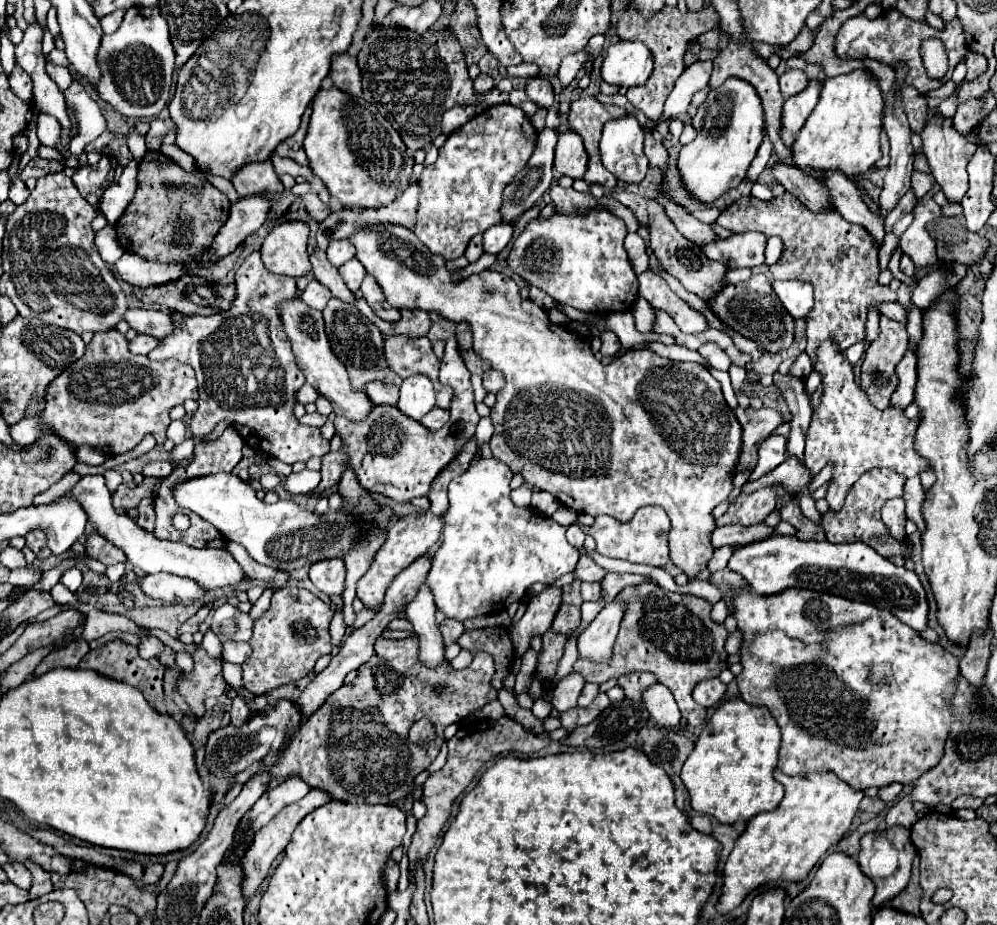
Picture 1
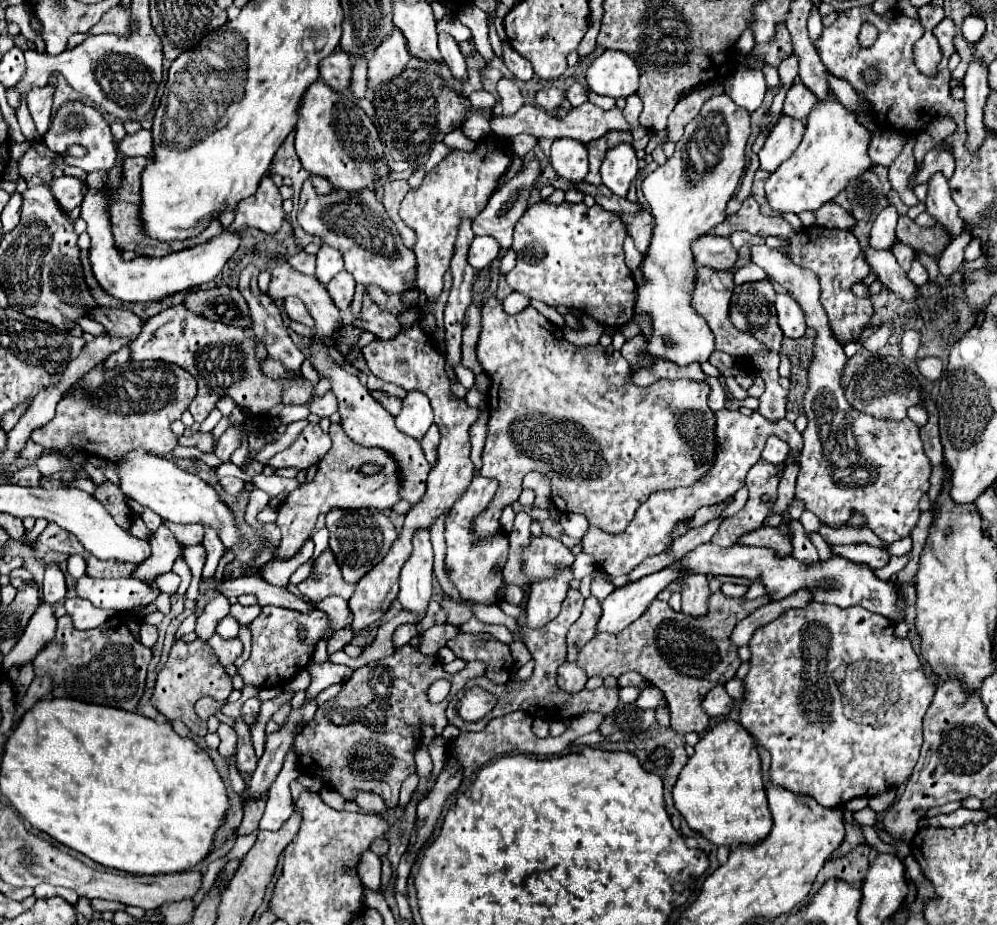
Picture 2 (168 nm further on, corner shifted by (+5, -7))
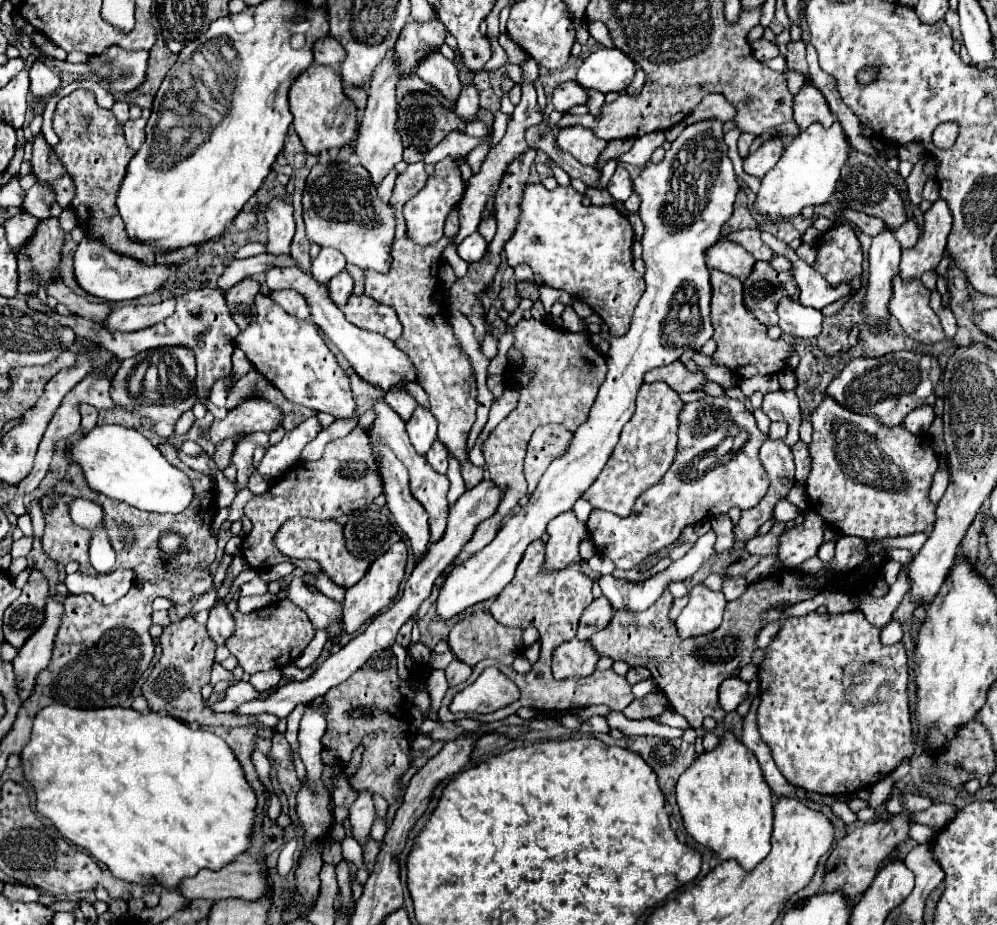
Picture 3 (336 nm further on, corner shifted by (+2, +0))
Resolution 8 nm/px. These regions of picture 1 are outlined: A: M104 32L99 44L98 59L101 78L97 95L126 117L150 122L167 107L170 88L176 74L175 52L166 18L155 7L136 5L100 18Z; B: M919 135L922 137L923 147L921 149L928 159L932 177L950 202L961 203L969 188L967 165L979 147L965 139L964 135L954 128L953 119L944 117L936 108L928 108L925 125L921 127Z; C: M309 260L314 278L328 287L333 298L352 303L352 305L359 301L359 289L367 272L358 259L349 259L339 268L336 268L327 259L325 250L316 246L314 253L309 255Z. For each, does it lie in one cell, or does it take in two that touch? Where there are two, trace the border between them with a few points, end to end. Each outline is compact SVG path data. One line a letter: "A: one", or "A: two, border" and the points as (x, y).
A: two, border (125, 11), (115, 31), (105, 34)
B: one
C: two, border (339, 268), (339, 274), (345, 284), (358, 295)

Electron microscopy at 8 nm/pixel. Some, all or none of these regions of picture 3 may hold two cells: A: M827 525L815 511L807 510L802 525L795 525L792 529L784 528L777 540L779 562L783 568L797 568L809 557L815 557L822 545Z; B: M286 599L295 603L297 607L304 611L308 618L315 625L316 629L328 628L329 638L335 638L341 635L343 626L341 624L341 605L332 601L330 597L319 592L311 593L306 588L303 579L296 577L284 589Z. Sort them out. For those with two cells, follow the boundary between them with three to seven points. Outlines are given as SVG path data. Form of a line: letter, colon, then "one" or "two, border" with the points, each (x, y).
A: one
B: one

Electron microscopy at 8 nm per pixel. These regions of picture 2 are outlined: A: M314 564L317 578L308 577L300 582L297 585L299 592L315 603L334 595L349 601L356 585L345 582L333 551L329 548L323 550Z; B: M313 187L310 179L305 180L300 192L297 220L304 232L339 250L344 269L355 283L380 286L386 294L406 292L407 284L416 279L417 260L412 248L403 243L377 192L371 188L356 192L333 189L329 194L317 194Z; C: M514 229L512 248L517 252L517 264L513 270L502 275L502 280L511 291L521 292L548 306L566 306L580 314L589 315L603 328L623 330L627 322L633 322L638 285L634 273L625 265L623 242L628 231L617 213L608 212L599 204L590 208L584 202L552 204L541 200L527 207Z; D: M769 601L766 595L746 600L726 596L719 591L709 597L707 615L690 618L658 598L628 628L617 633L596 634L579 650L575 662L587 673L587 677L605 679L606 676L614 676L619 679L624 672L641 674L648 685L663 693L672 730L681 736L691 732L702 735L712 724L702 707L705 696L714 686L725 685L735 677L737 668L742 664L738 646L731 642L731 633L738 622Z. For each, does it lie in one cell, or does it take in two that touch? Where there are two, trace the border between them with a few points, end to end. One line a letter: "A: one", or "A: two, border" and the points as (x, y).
A: one
B: one
C: one
D: one

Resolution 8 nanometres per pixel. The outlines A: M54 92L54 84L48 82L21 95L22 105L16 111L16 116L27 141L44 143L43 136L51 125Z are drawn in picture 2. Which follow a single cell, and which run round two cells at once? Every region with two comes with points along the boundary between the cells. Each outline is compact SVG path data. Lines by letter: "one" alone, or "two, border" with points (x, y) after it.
A: two, border (26, 93), (26, 108), (30, 113), (36, 132), (42, 136)

